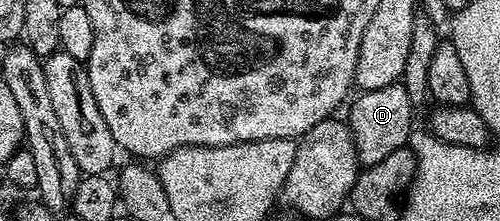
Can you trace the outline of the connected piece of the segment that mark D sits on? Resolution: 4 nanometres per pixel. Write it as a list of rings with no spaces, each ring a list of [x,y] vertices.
[[[400,81],[392,82],[387,88],[375,88],[358,95],[357,99],[352,99],[353,107],[347,115],[349,131],[353,137],[358,163],[362,167],[374,166],[410,141],[409,129],[413,126],[415,107]]]

